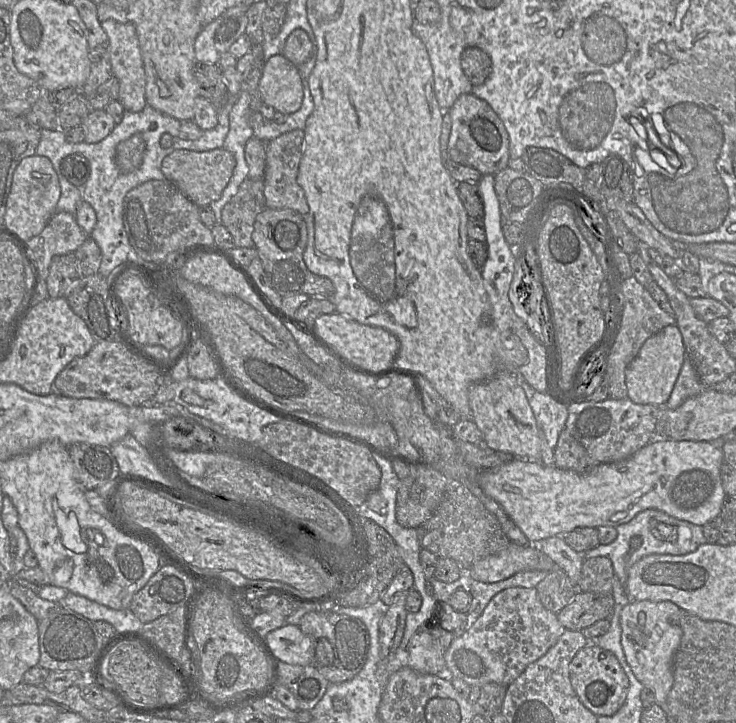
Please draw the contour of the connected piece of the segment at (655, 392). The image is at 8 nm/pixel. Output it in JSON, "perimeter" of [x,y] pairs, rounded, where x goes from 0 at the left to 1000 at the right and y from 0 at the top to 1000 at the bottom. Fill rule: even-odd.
{"perimeter":[[[918,450],[882,466],[849,513],[853,550],[863,559],[901,563],[909,552],[931,495],[927,463]]]}

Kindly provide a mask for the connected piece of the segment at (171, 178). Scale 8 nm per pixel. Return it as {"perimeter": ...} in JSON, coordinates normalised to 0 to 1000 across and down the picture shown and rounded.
{"perimeter":[[[296,205],[280,210],[240,206],[220,223],[224,248],[236,254],[269,286],[284,285],[300,274],[313,252],[321,230],[321,220],[311,209]]]}

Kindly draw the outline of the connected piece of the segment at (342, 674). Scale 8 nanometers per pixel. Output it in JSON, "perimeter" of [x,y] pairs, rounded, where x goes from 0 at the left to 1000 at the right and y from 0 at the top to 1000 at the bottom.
{"perimeter":[[[447,840],[417,846],[408,858],[409,873],[423,887],[423,920],[448,945],[478,939],[493,924],[501,899],[501,876],[486,855],[457,848]]]}

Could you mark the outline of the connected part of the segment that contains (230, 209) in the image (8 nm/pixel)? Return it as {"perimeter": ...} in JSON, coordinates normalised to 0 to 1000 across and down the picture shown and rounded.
{"perimeter":[[[333,248],[302,290],[302,310],[315,325],[321,343],[345,342],[345,308],[360,288],[359,249]]]}

